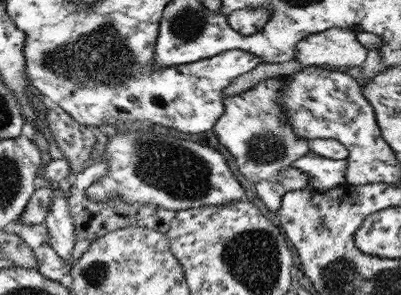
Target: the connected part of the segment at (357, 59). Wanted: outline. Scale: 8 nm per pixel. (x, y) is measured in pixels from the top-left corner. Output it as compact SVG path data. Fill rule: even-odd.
M331 28L296 43L294 59L304 66L361 66L369 49L357 41L358 29Z

